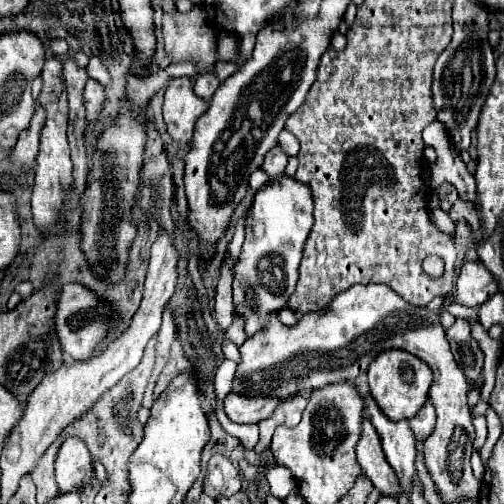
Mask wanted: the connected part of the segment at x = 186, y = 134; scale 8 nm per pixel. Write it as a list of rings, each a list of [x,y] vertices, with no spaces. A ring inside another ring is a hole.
[[[174,78],[164,94],[164,122],[168,134],[182,144],[192,142],[194,126],[206,112],[208,102],[192,92],[190,78]]]

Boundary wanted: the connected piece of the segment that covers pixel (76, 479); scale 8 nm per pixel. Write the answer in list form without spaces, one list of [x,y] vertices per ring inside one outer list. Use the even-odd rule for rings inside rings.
[[[68,438],[56,458],[56,480],[60,492],[74,492],[84,488],[94,476],[92,454],[88,452],[86,444],[78,438]]]

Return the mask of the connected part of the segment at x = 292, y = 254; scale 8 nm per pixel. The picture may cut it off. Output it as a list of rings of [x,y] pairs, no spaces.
[[[286,174],[270,180],[256,192],[246,220],[246,240],[232,282],[234,310],[244,316],[248,336],[266,326],[268,314],[282,310],[294,292],[302,248],[312,228],[312,210],[314,198],[310,198],[306,184]]]

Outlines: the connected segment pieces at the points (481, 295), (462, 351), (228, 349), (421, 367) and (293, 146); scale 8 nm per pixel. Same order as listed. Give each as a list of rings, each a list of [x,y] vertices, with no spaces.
[[[466,262],[460,270],[454,302],[464,304],[466,307],[476,308],[484,304],[498,292],[494,276],[482,266],[482,262]]]
[[[456,318],[456,324],[446,330],[454,360],[458,362],[460,370],[466,374],[466,378],[470,382],[476,382],[482,374],[482,362],[484,362],[484,354],[478,346],[478,342],[472,338],[472,328],[466,320]]]
[[[223,341],[221,344],[221,350],[225,359],[235,361],[237,364],[240,362],[241,357],[238,347],[228,341]]]
[[[386,350],[376,356],[376,360],[368,368],[370,394],[378,402],[380,410],[392,420],[408,420],[418,414],[418,410],[428,400],[428,390],[432,386],[432,370],[426,362],[416,358],[406,350]]]
[[[282,130],[280,138],[278,138],[278,146],[282,146],[282,150],[284,150],[288,156],[296,156],[298,150],[300,150],[298,138],[296,138],[294,134],[290,134],[288,130]]]

